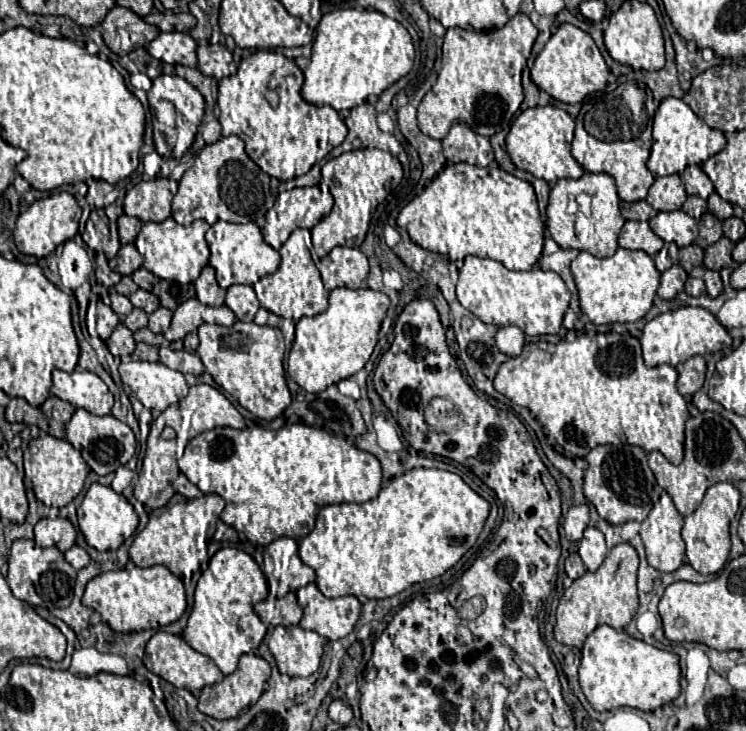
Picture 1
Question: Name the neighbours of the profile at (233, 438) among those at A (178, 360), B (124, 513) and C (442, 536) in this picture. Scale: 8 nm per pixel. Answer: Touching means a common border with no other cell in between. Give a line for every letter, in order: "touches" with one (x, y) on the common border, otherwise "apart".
A: apart
B: apart
C: touches (340, 503)

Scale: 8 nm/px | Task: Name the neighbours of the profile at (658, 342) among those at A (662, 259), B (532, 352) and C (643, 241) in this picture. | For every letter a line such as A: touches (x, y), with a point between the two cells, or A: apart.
A: apart
B: touches (649, 365)
C: apart

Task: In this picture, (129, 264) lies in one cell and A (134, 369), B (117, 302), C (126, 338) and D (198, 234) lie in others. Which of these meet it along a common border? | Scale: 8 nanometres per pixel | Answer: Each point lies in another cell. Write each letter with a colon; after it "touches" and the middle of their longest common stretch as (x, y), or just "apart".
A: apart
B: apart
C: apart
D: touches (140, 253)

